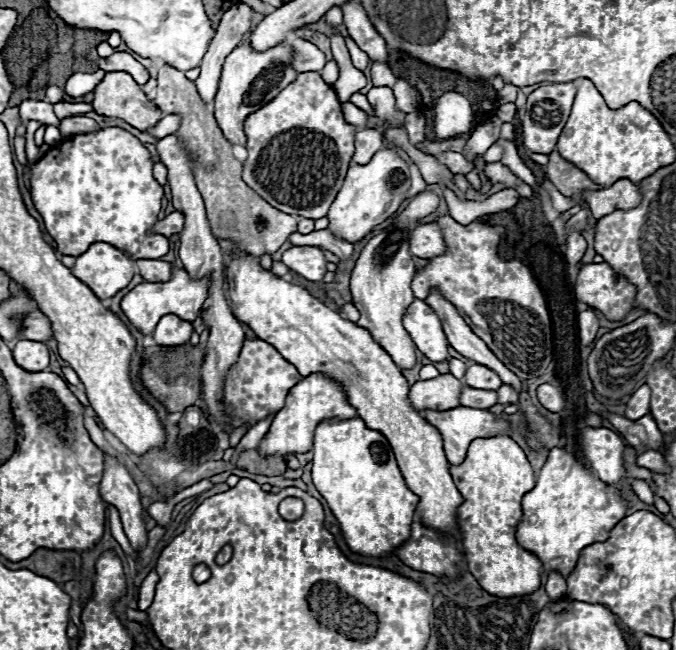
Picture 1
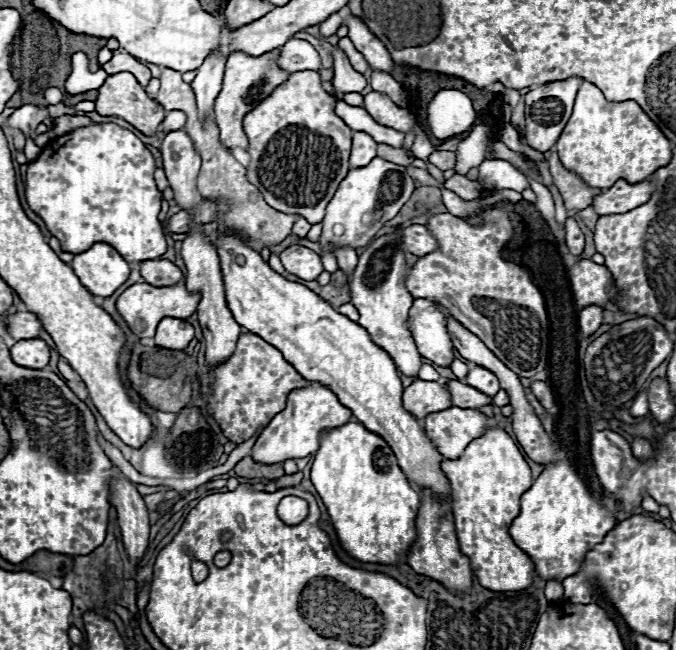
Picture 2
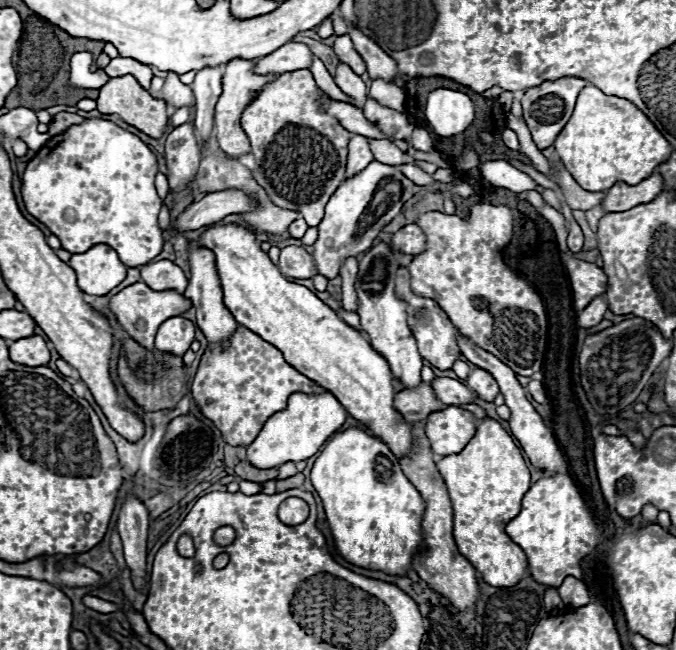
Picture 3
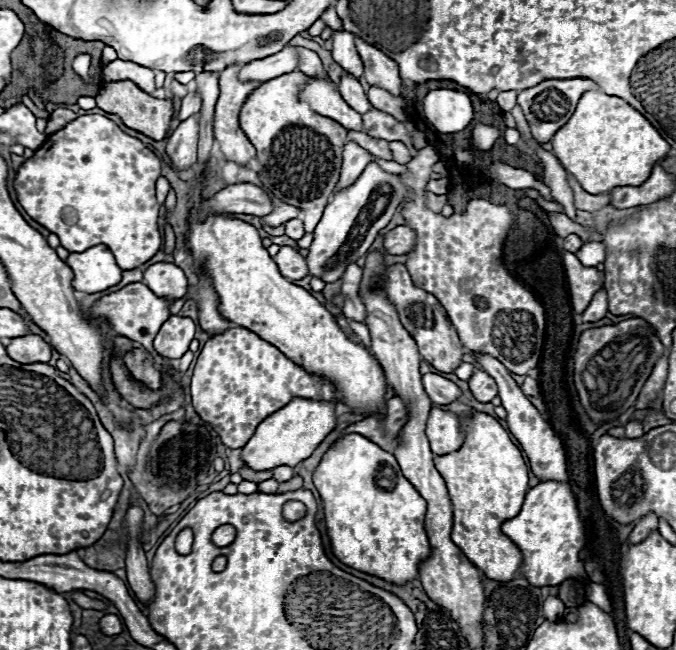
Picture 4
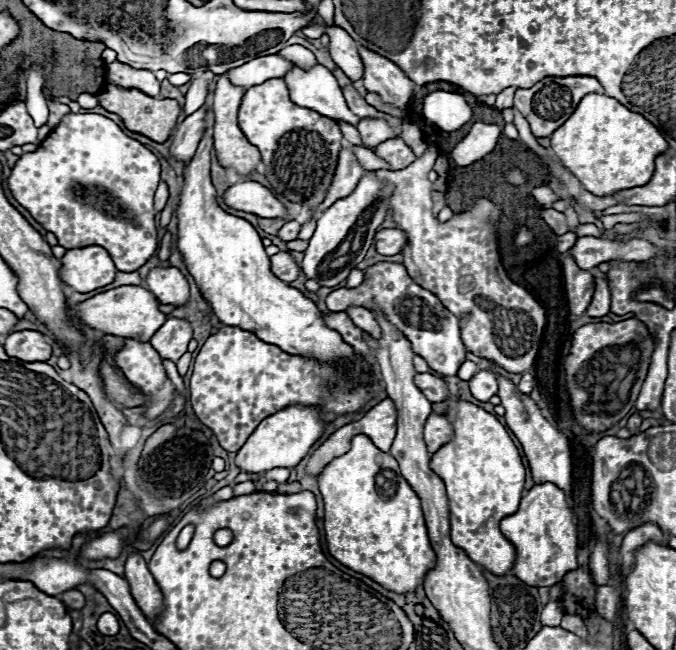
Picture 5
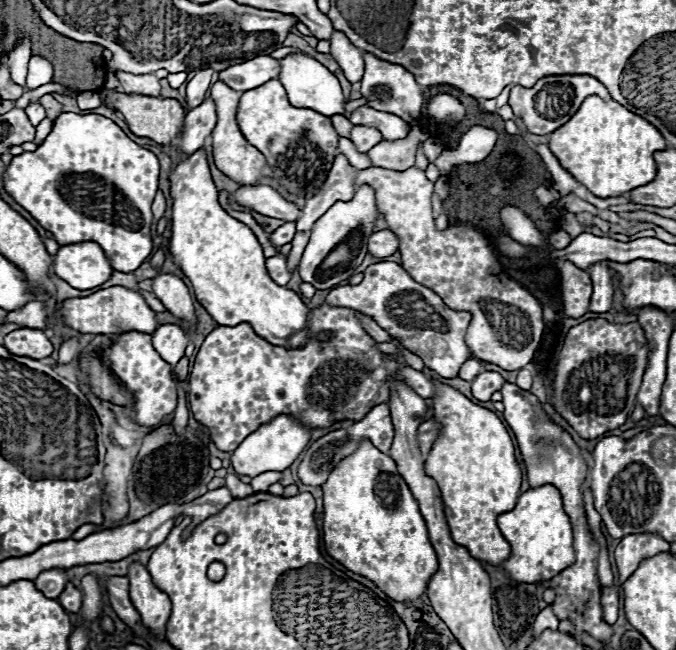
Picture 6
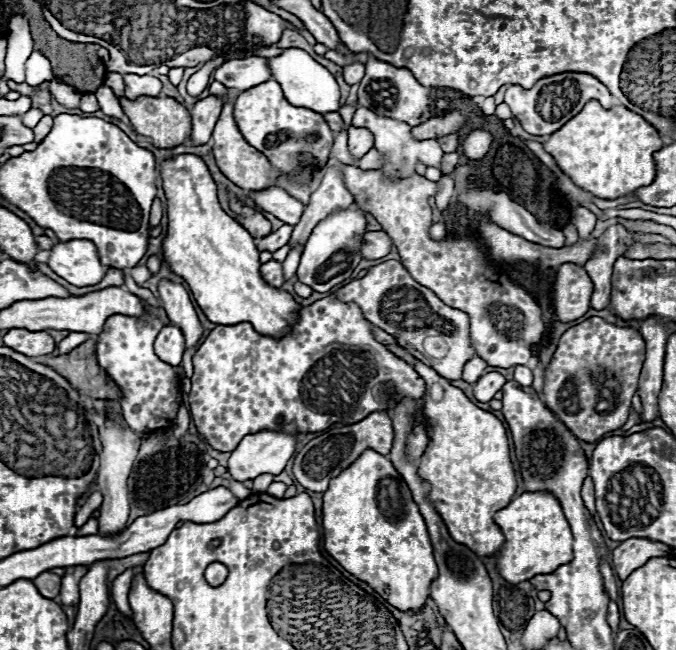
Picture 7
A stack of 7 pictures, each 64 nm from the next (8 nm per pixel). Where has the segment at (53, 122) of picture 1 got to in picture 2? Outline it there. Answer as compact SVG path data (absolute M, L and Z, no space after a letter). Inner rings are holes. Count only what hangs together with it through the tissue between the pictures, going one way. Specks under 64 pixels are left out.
M24 104L20 108L16 108L16 112L8 118L12 128L22 130L26 136L30 134L32 128L36 128L38 124L42 124L46 118L50 116L48 106L34 106L34 104Z

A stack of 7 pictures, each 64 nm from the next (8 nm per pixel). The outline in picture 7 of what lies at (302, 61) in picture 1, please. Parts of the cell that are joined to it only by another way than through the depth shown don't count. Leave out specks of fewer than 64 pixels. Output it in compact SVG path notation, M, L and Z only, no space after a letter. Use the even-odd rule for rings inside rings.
M250 56L244 60L230 60L214 70L214 80L222 82L226 88L236 88L240 92L254 88L272 78L268 58Z

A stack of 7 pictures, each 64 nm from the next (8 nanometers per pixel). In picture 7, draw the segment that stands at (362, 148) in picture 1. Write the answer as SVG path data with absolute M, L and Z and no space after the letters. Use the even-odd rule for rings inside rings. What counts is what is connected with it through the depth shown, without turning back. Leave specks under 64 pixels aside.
M334 160L334 164L328 168L320 188L310 196L310 202L304 208L300 222L294 226L292 238L288 242L290 246L294 246L294 242L306 242L310 232L314 230L314 226L320 220L324 220L336 208L346 208L354 202L354 196L348 192L346 184L344 184L340 164L342 164L340 160Z

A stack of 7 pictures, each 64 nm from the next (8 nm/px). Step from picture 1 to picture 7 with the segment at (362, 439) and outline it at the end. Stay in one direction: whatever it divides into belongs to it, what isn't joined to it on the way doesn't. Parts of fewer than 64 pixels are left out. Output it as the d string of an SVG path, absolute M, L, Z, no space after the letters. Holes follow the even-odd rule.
M370 448L364 450L340 476L332 478L332 484L324 492L324 548L326 552L344 566L350 574L370 584L376 592L382 594L398 610L420 610L430 596L430 582L438 576L438 566L434 562L430 536L424 524L424 518L418 512L416 502L400 474L394 470L392 462L372 452Z

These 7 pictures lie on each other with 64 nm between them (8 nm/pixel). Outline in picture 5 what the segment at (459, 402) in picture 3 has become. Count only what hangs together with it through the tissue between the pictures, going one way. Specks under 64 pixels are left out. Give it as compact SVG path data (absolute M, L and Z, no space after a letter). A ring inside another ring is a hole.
M430 372L416 374L416 384L432 402L444 402L450 396L450 388L446 386L446 382L440 376L434 376Z

